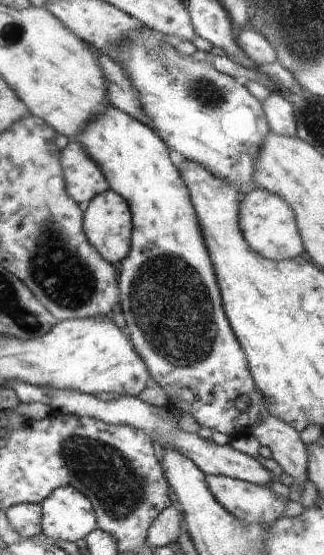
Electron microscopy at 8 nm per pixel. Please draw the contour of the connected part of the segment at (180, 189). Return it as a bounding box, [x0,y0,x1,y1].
[75,105,266,439]

